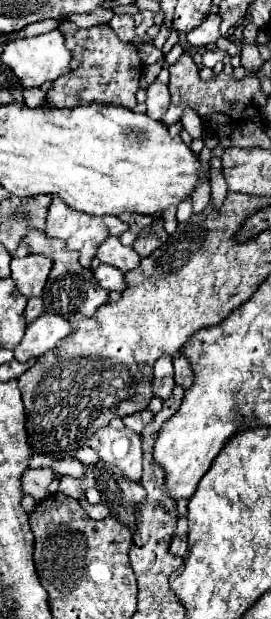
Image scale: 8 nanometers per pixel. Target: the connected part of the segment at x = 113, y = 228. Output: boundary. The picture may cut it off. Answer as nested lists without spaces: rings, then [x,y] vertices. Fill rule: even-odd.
[[[52,198],[52,206],[48,212],[48,222],[46,222],[46,234],[52,238],[62,238],[68,242],[72,250],[80,252],[80,264],[84,268],[90,266],[92,258],[96,256],[98,246],[110,238],[110,236],[120,236],[124,230],[128,230],[128,224],[124,224],[118,216],[90,216],[84,212],[70,210],[60,198]]]

